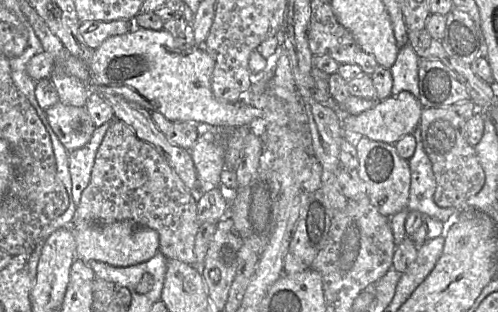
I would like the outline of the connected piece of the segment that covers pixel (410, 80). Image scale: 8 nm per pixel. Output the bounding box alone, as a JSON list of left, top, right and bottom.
[389,43,420,99]

